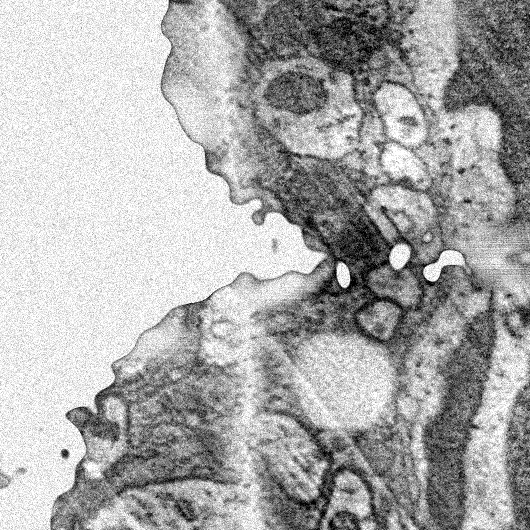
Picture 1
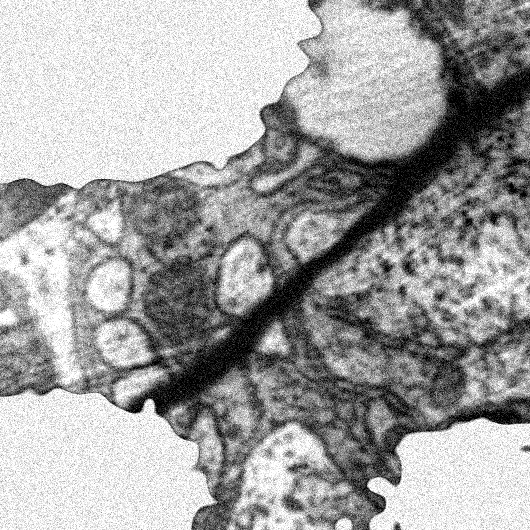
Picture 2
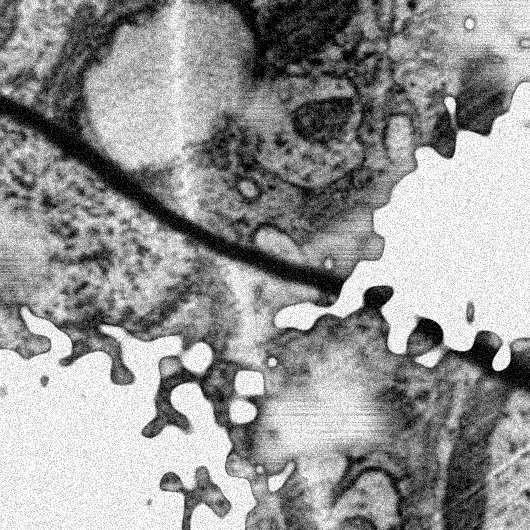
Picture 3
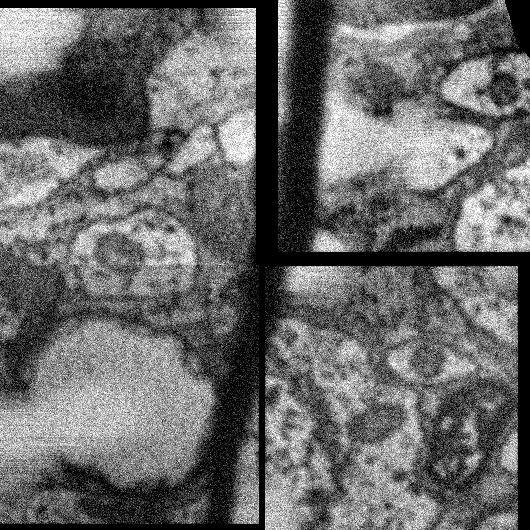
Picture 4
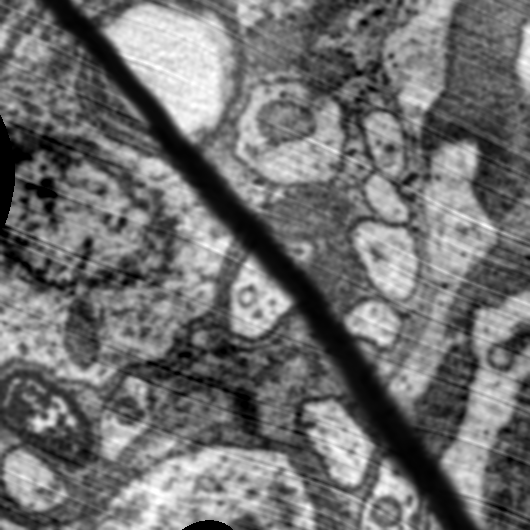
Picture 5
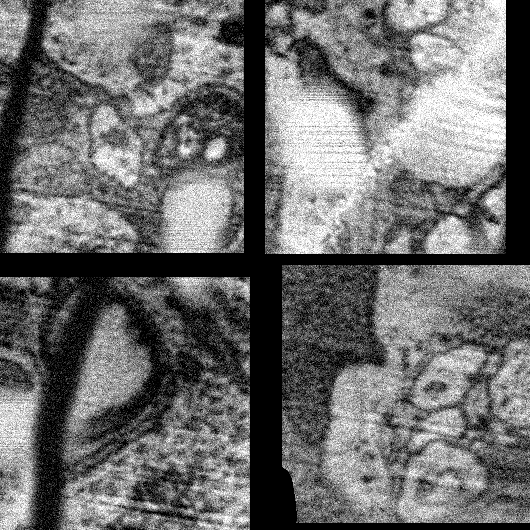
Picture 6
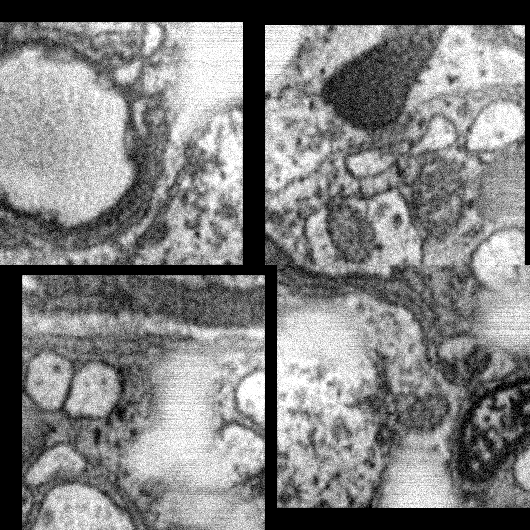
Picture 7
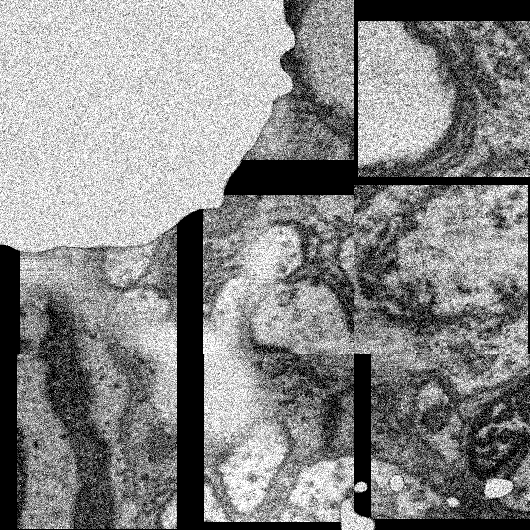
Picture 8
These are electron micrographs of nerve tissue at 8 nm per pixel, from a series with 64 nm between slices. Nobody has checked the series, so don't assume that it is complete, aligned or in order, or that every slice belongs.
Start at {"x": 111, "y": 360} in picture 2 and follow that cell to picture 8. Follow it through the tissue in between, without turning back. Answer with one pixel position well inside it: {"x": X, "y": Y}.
{"x": 136, "y": 306}

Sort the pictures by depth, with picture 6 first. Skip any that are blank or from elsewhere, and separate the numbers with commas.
6, 1, 5, 8, 4, 3, 7, 2

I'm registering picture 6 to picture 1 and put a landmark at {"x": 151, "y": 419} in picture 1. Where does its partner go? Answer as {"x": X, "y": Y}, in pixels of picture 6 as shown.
{"x": 62, "y": 133}

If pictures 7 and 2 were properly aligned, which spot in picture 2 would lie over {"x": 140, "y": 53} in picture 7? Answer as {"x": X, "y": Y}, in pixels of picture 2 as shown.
{"x": 289, "y": 173}

